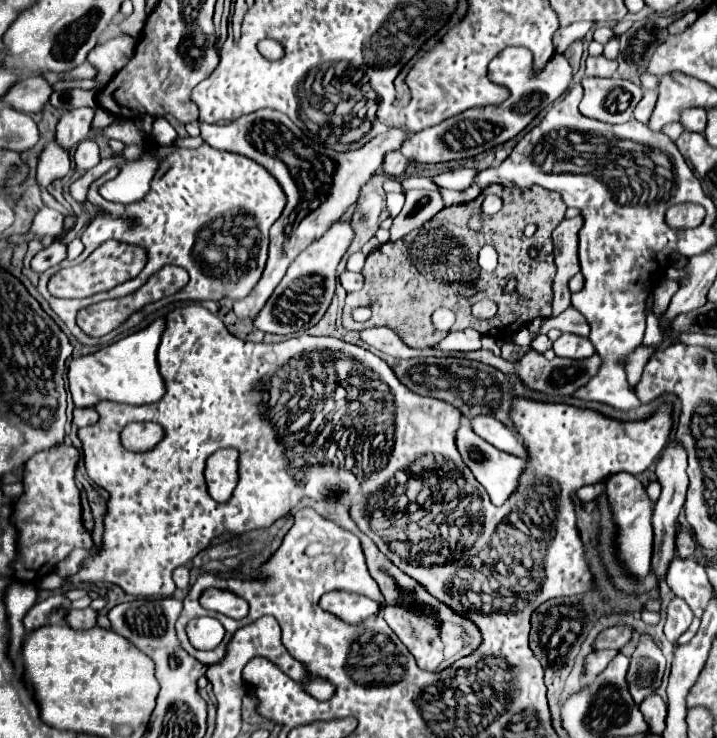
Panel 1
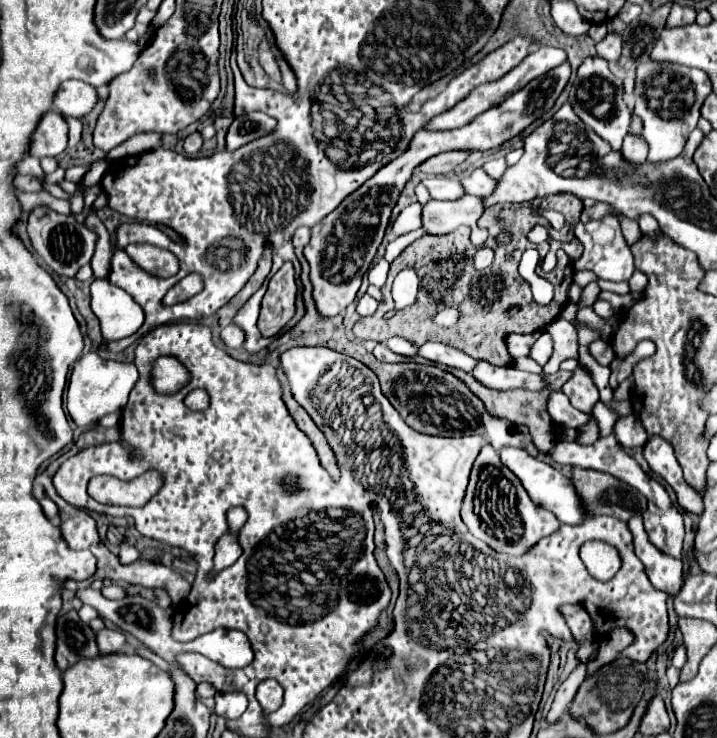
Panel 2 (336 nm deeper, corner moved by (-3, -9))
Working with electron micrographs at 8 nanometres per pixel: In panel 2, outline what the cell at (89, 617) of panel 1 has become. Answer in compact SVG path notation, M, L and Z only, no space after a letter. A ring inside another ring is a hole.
M102 629L96 635L96 643L102 655L112 655L112 653L120 653L126 649L126 639L122 631L112 631L112 629Z

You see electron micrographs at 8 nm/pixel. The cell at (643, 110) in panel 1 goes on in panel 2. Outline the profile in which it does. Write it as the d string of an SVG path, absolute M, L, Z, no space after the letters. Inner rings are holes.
M626 135L620 153L622 153L624 161L628 161L632 165L642 165L646 161L646 155L648 155L648 145L640 137Z

